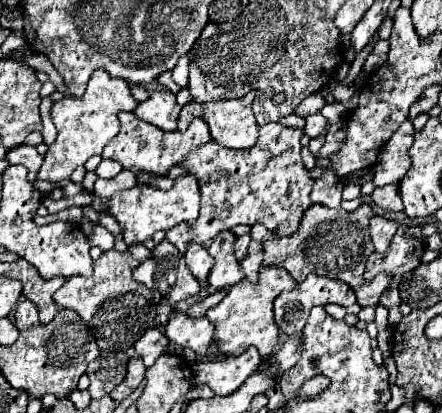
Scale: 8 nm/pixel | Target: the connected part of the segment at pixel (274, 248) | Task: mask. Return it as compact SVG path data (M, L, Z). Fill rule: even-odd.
M312 204L304 218L302 226L296 234L284 238L268 238L264 242L264 264L282 266L290 272L296 282L302 282L308 274L322 274L326 278L338 278L346 282L358 296L358 304L374 306L378 304L378 296L382 294L382 286L372 286L370 280L364 280L364 268L368 256L374 252L370 240L370 218L374 216L370 204L362 204L354 212L346 212L344 208L328 208L322 204Z

